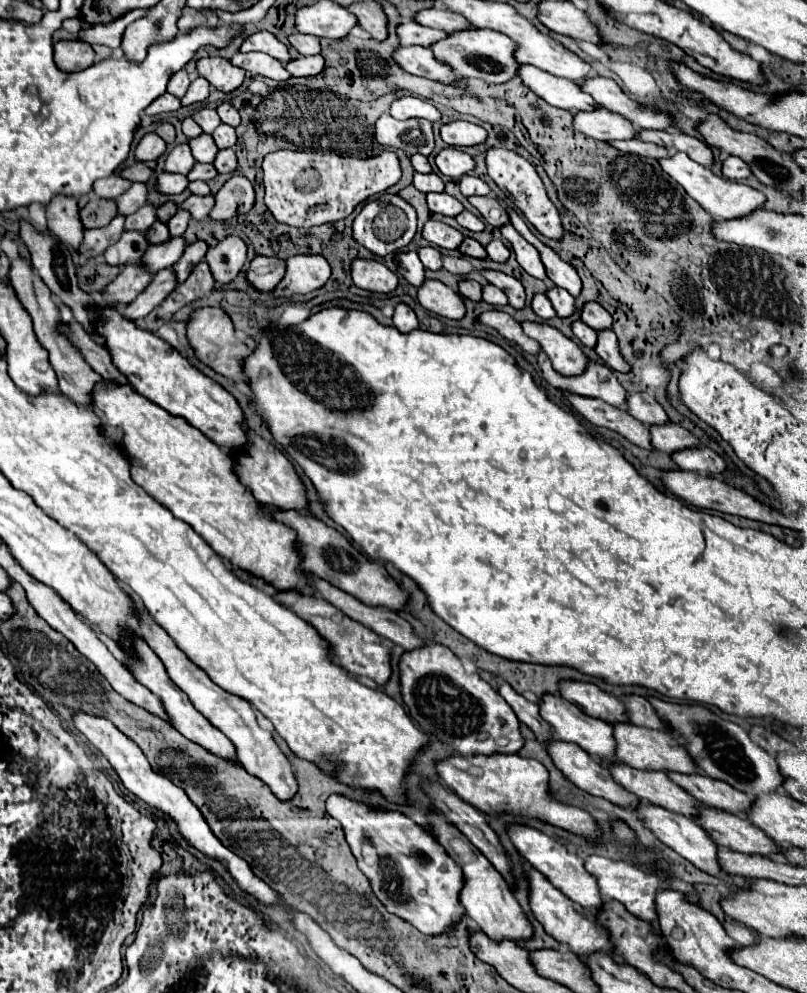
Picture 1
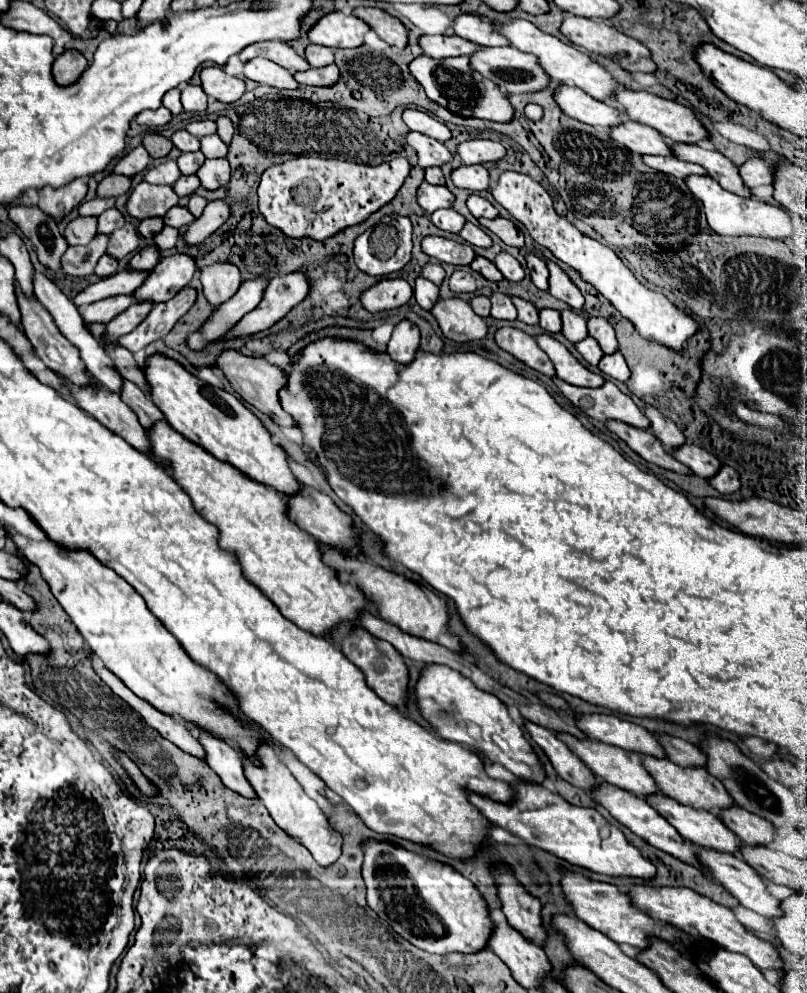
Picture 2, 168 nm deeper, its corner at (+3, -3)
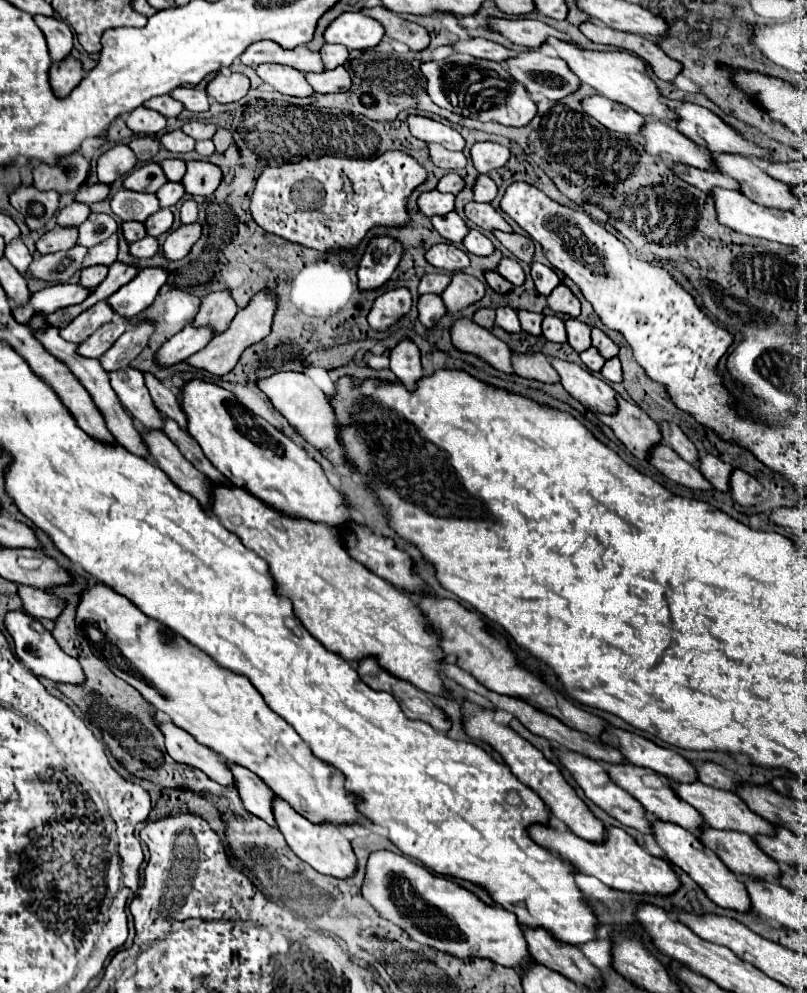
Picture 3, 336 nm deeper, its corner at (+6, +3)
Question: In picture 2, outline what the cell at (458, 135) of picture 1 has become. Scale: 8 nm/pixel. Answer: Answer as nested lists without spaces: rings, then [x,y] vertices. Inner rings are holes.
[[[471,138],[457,144],[457,154],[465,164],[481,164],[481,162],[501,160],[505,156],[505,148],[493,140]]]

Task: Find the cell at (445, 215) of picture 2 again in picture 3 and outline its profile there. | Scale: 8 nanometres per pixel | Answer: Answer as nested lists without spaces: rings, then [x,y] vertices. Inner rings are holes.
[[[450,212],[450,214],[446,214],[446,216],[434,216],[432,218],[432,224],[434,224],[434,228],[438,230],[438,234],[442,236],[442,238],[446,238],[448,242],[452,242],[452,244],[456,244],[456,246],[460,246],[462,244],[462,240],[464,240],[464,236],[468,234],[468,226],[466,226],[466,222],[456,214],[456,212]]]

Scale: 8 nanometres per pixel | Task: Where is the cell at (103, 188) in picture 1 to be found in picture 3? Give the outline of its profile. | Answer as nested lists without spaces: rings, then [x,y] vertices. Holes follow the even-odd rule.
[[[72,202],[72,204],[68,204],[68,206],[64,206],[60,212],[58,212],[58,216],[56,216],[56,224],[60,224],[60,226],[80,226],[86,218],[88,218],[88,214],[90,214],[90,208],[86,206],[86,204],[80,204],[80,202]]]

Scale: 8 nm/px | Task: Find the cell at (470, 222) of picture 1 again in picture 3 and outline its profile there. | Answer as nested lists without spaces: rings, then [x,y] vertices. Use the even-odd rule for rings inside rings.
[[[470,230],[468,238],[464,238],[464,250],[476,256],[490,256],[494,252],[494,244],[478,230]]]

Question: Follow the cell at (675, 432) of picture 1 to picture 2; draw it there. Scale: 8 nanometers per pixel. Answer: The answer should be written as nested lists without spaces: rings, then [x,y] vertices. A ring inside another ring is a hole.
[[[681,444],[679,448],[671,448],[669,454],[673,454],[675,460],[685,464],[689,470],[693,470],[701,478],[711,478],[721,466],[721,462],[713,454],[709,454],[707,450],[695,444]]]

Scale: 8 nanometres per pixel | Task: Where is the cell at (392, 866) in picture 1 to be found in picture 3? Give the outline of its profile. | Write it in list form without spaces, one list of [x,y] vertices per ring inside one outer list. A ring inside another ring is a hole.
[[[374,852],[368,858],[364,898],[384,916],[398,924],[412,940],[432,946],[456,958],[488,958],[522,974],[534,958],[528,954],[526,938],[516,916],[504,908],[486,906],[472,892],[462,890],[446,876],[430,874],[424,866],[394,852]]]

